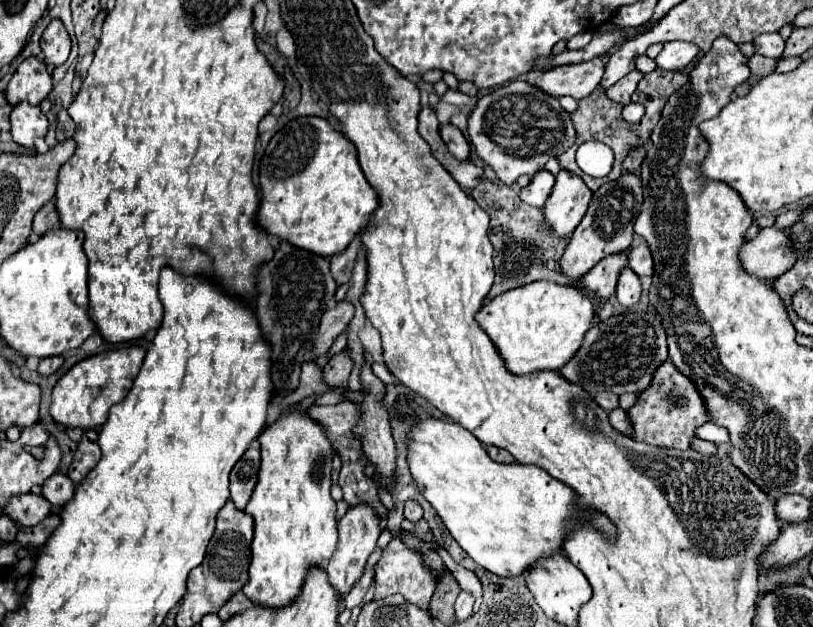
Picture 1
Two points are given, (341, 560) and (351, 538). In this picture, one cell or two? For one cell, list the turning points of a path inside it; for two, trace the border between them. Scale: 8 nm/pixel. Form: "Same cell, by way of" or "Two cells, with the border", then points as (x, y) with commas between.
Same cell, by way of (348, 549)

